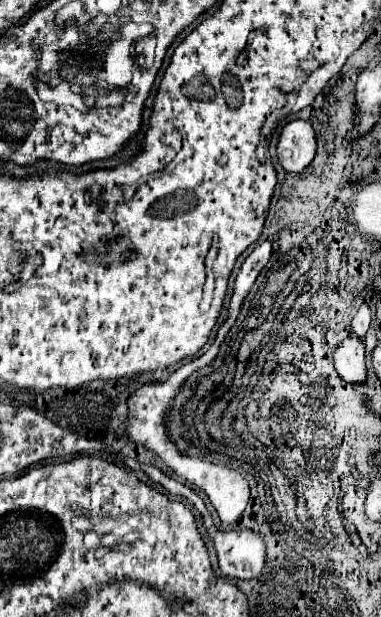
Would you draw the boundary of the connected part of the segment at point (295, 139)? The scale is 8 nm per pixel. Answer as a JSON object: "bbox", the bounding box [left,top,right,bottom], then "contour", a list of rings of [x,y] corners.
{"bbox":[277,121,317,173],"contour":[[[291,121],[285,125],[277,145],[277,157],[285,171],[293,173],[297,169],[297,173],[303,172],[315,159],[315,151],[317,139],[311,123]]]}

